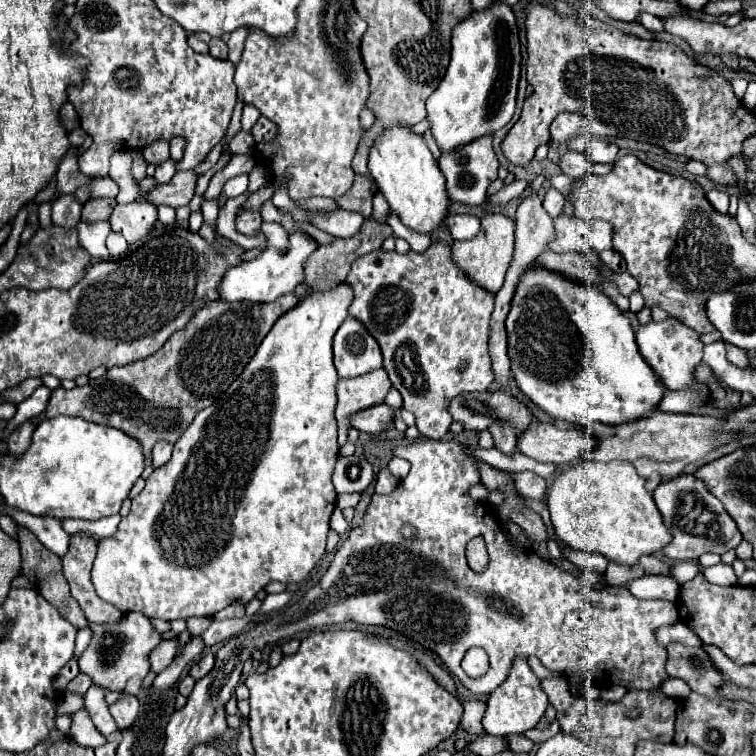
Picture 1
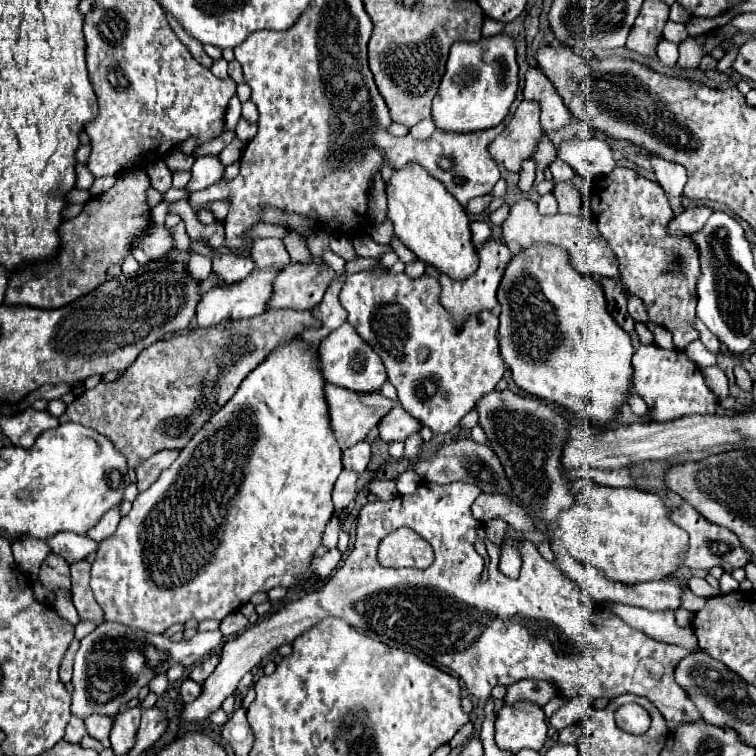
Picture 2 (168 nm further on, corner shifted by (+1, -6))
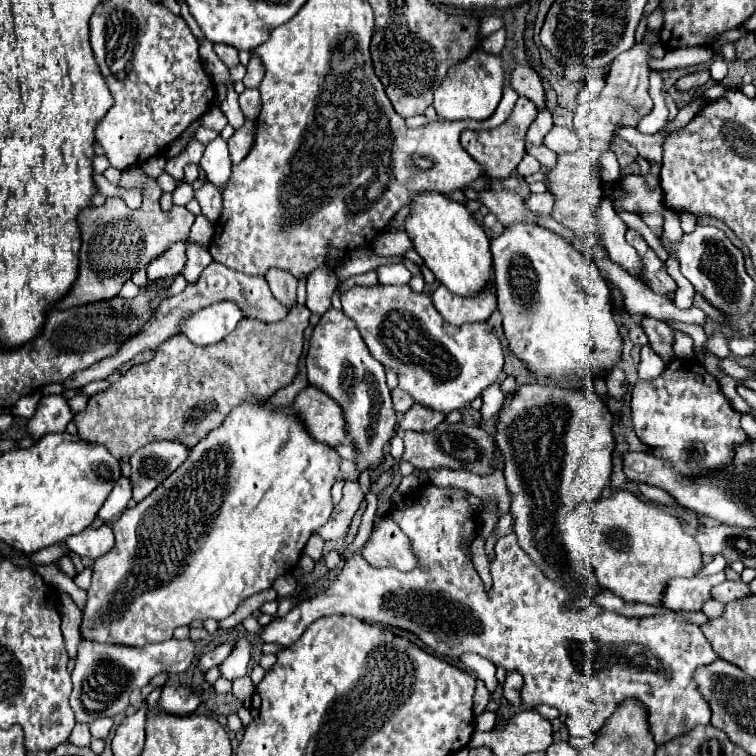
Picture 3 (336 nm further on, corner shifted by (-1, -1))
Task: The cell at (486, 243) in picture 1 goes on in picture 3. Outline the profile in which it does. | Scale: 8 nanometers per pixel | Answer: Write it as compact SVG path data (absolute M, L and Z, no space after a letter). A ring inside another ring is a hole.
M440 285L432 293L432 303L438 309L438 313L444 317L444 321L454 327L460 327L464 323L486 321L496 311L494 287L488 287L478 299L464 299L448 293L448 289Z

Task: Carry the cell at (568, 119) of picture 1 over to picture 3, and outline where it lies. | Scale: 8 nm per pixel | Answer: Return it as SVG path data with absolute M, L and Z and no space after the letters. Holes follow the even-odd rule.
M514 63L512 71L510 71L510 83L520 95L534 101L534 105L538 109L546 109L546 93L542 89L540 77L534 69L526 69L524 65Z

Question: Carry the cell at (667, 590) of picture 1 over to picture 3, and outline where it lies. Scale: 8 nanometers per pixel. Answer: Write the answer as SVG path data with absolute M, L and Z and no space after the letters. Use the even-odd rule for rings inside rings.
M724 571L708 577L674 578L664 593L664 607L672 611L702 611L706 599L712 599L712 587L724 579Z

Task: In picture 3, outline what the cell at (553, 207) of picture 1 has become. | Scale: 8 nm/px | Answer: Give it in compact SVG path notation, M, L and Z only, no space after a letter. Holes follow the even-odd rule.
M546 191L546 193L540 193L540 195L530 195L526 201L526 207L532 211L532 213L538 213L538 215L550 215L552 213L552 205L554 205L554 197Z

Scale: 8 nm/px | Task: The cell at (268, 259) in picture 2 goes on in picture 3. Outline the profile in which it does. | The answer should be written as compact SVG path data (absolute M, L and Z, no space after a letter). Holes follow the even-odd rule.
M270 269L266 281L268 281L274 297L280 297L280 301L286 307L294 307L296 305L296 285L298 285L298 281L290 273L284 273L284 271L278 271L278 269Z

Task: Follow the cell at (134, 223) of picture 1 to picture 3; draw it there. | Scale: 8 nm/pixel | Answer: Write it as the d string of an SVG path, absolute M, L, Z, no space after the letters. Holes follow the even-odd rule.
M176 243L172 245L172 249L168 249L168 253L160 255L158 261L152 261L148 265L148 279L152 283L156 281L166 281L166 279L174 279L176 275L182 273L186 263L186 245L184 243Z

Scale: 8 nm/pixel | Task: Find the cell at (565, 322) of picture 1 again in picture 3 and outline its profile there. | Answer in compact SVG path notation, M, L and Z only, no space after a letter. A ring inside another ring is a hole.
M514 223L498 237L492 237L492 255L498 309L504 317L504 335L510 343L510 351L526 361L536 377L562 379L576 375L584 381L584 387L592 389L594 385L590 377L602 375L608 367L620 361L622 353L622 337L612 313L610 287L600 275L594 259L580 253L564 237L536 223Z

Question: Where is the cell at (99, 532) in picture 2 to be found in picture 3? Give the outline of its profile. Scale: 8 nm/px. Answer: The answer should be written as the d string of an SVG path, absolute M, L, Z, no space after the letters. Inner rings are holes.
M122 475L122 477L116 481L116 485L114 485L112 493L108 495L108 499L104 501L102 509L98 511L100 519L104 519L104 521L114 519L118 513L122 513L122 511L126 509L126 505L128 505L128 501L130 501L130 497L132 497L130 481Z

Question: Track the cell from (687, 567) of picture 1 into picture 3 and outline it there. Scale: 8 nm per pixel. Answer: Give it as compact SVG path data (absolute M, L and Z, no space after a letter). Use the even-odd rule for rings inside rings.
M726 579L724 583L716 585L716 589L712 589L712 597L722 601L722 603L730 603L730 601L742 601L746 597L750 597L752 591L744 581L730 581Z

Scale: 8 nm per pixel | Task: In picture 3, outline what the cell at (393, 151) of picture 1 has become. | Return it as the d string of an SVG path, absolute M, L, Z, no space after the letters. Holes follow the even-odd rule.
M418 193L410 201L412 215L406 219L406 233L410 233L418 255L436 279L460 297L478 297L488 283L492 283L492 253L490 239L474 221L468 209L450 201L442 193Z

